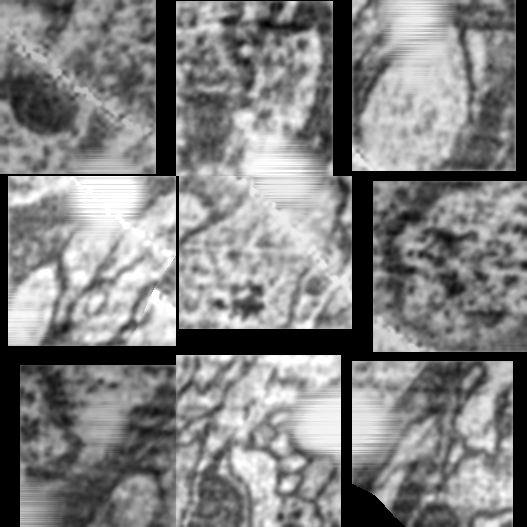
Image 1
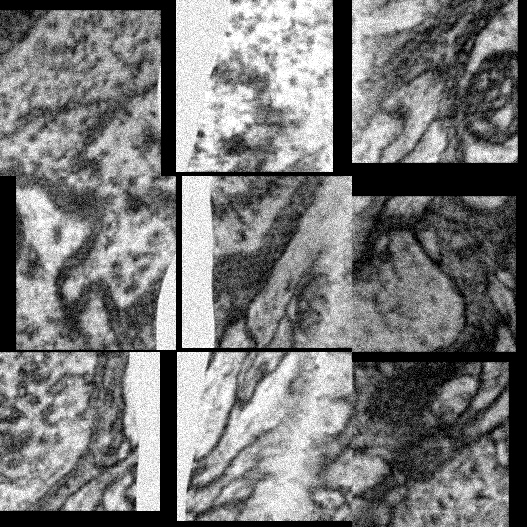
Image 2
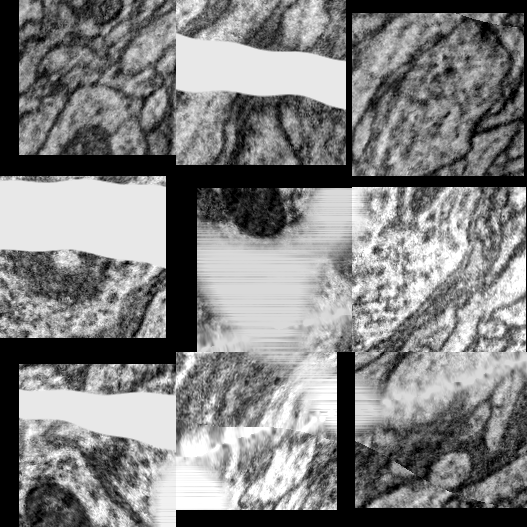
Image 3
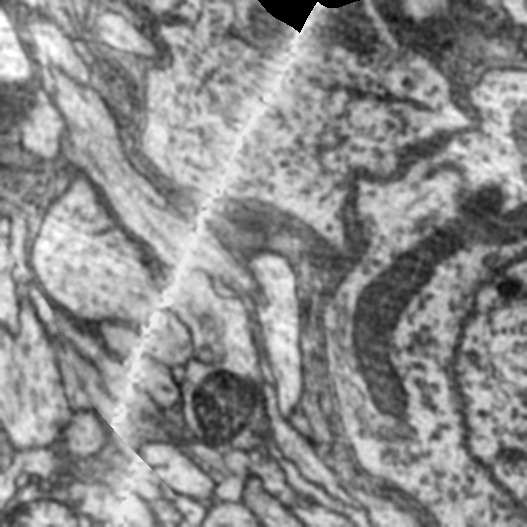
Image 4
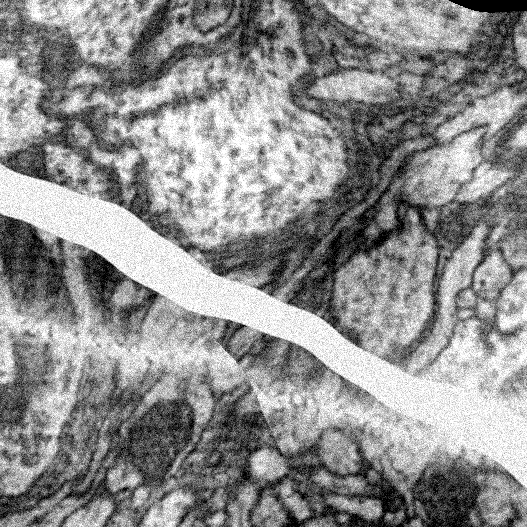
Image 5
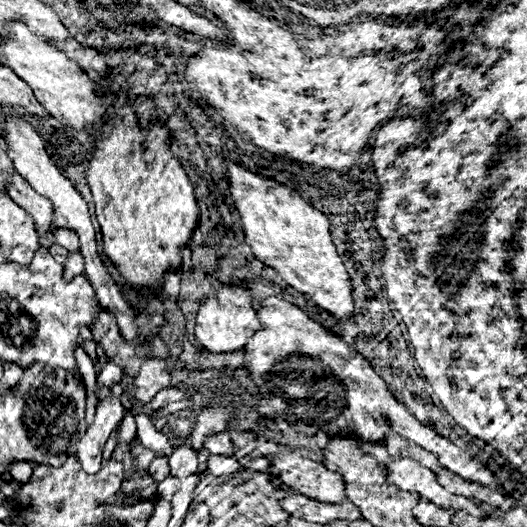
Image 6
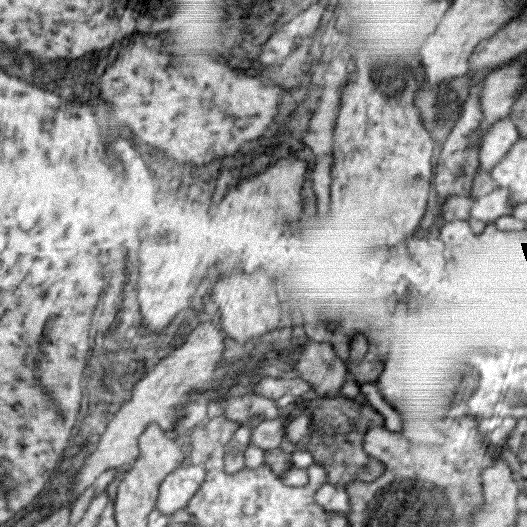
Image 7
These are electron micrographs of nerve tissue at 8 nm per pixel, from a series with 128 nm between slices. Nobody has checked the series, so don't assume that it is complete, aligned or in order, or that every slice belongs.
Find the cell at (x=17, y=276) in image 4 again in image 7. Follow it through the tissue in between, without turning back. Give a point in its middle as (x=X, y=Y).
(x=457, y=208)

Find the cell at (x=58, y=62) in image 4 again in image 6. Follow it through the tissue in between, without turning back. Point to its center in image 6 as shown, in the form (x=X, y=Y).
(x=2, y=5)

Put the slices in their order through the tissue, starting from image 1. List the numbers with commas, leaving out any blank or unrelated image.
1, 2, 3, 4, 5, 6, 7

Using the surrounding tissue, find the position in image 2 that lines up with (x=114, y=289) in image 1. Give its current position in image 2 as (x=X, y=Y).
(x=282, y=357)

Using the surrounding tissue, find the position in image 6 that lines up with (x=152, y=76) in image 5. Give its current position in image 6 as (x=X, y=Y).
(x=407, y=21)

